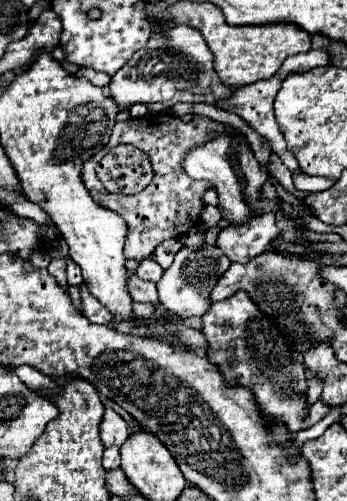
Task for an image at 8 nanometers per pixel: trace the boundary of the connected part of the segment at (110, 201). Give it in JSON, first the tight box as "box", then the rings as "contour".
{"box":[82,113,232,259],"contour":[[[154,113],[154,115],[142,117],[142,121],[140,119],[128,119],[128,121],[116,123],[114,129],[112,129],[110,141],[104,147],[106,153],[120,143],[132,143],[138,149],[146,151],[150,156],[154,178],[142,193],[136,193],[136,195],[112,195],[104,189],[104,185],[96,177],[96,165],[102,159],[102,157],[98,157],[98,153],[84,163],[82,181],[84,181],[86,189],[90,191],[92,199],[98,205],[116,211],[128,223],[128,259],[146,259],[148,255],[152,255],[152,251],[164,239],[182,237],[184,233],[190,231],[192,225],[196,225],[200,211],[204,207],[202,193],[212,185],[208,181],[190,179],[184,173],[181,163],[190,147],[200,145],[212,131],[224,131],[224,129],[232,129],[232,127],[210,121],[208,117],[196,117],[188,123],[184,123],[182,119],[174,117],[172,113]]]}

